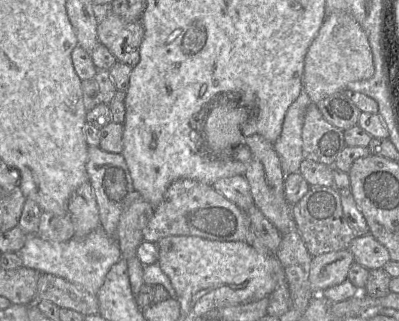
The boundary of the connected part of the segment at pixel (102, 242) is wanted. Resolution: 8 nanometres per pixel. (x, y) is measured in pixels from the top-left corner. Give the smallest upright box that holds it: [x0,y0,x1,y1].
[16,226,122,295]

